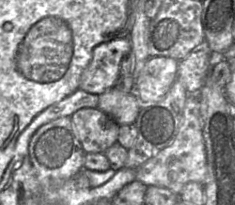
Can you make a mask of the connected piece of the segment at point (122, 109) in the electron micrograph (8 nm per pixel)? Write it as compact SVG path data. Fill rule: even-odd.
M111 88L99 95L97 108L122 126L135 123L141 104L135 92L123 93L116 88Z

